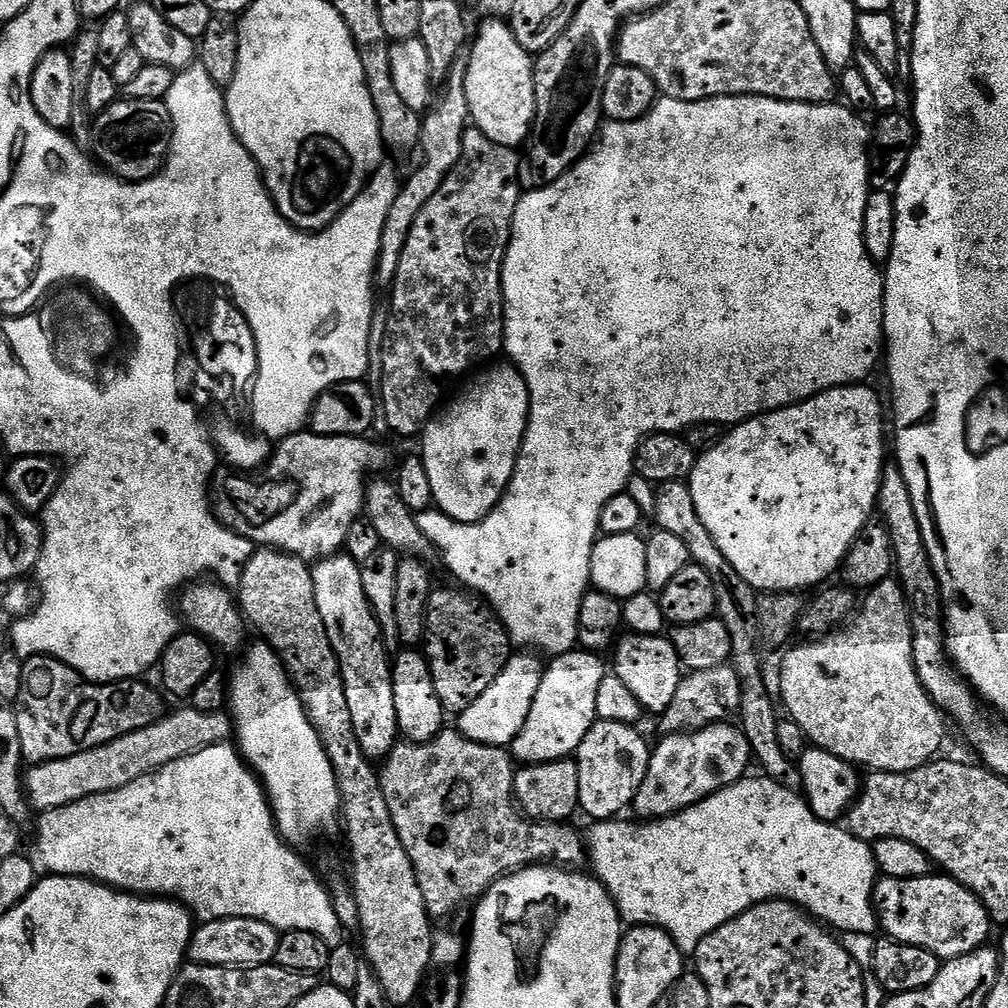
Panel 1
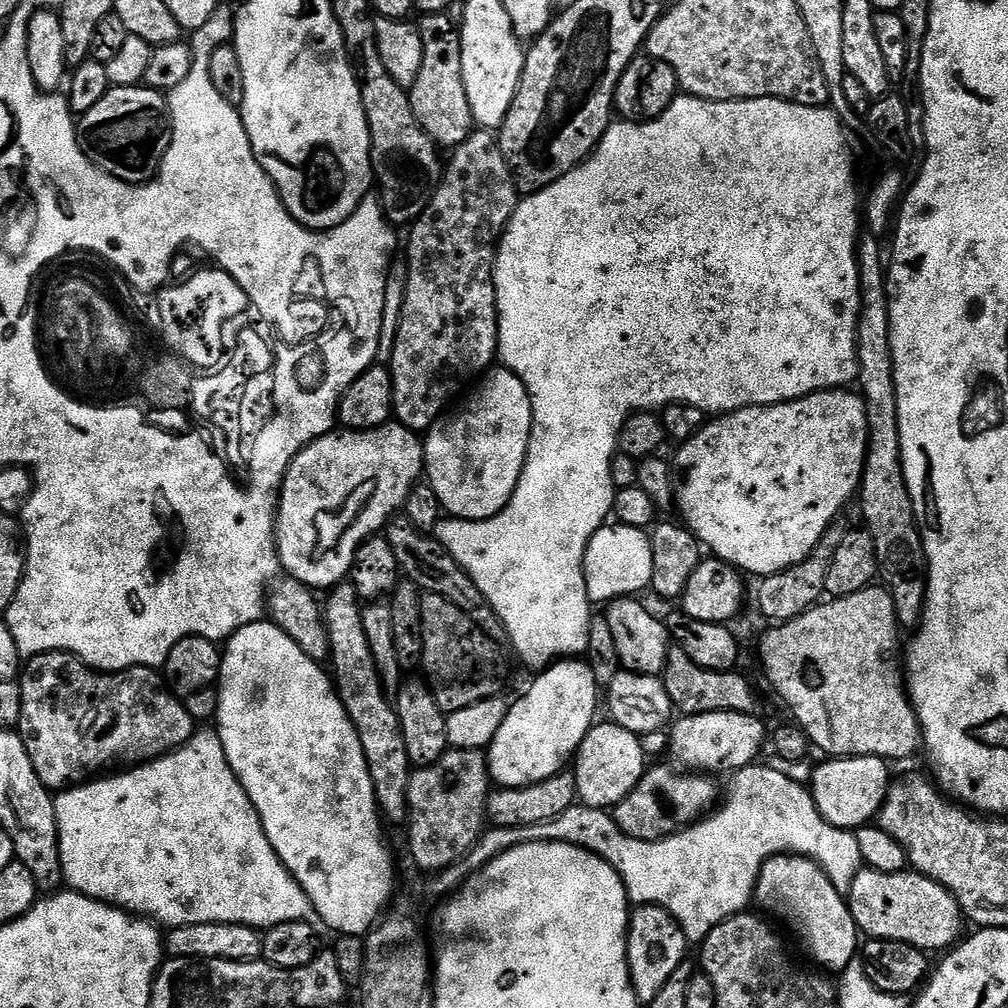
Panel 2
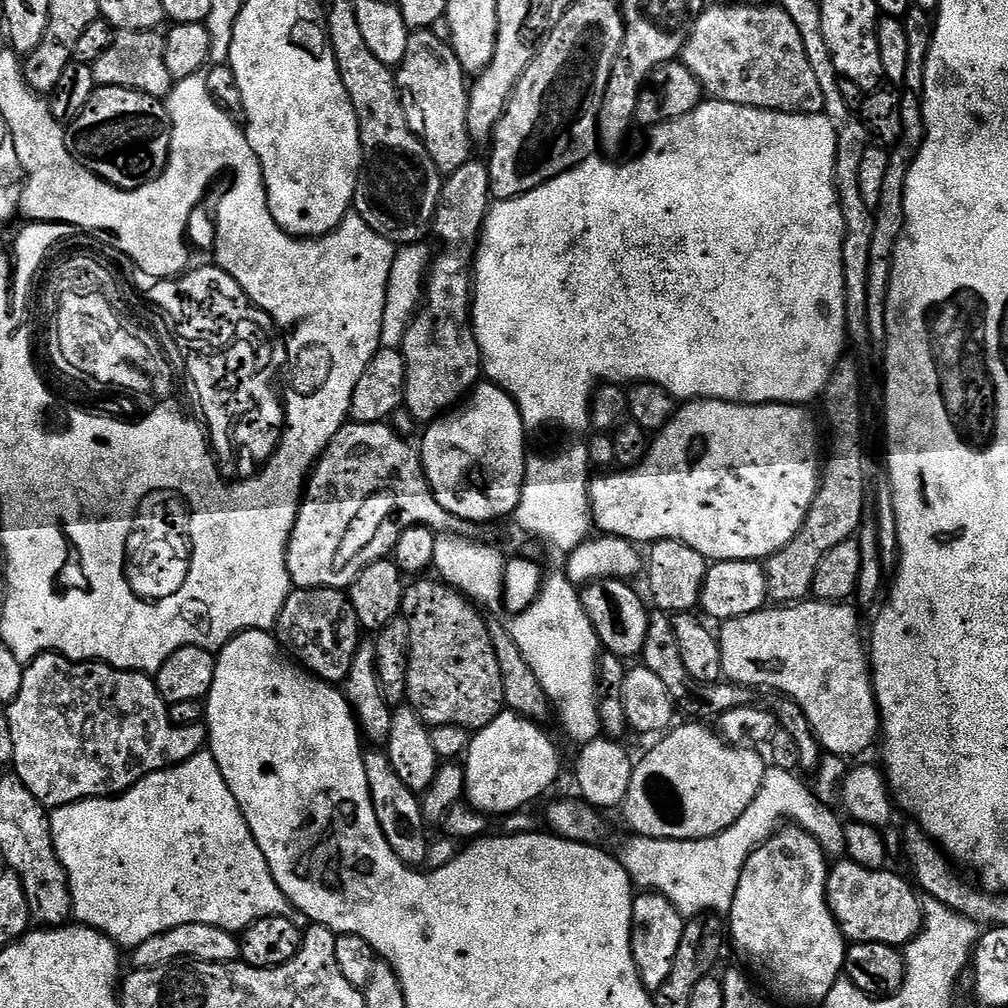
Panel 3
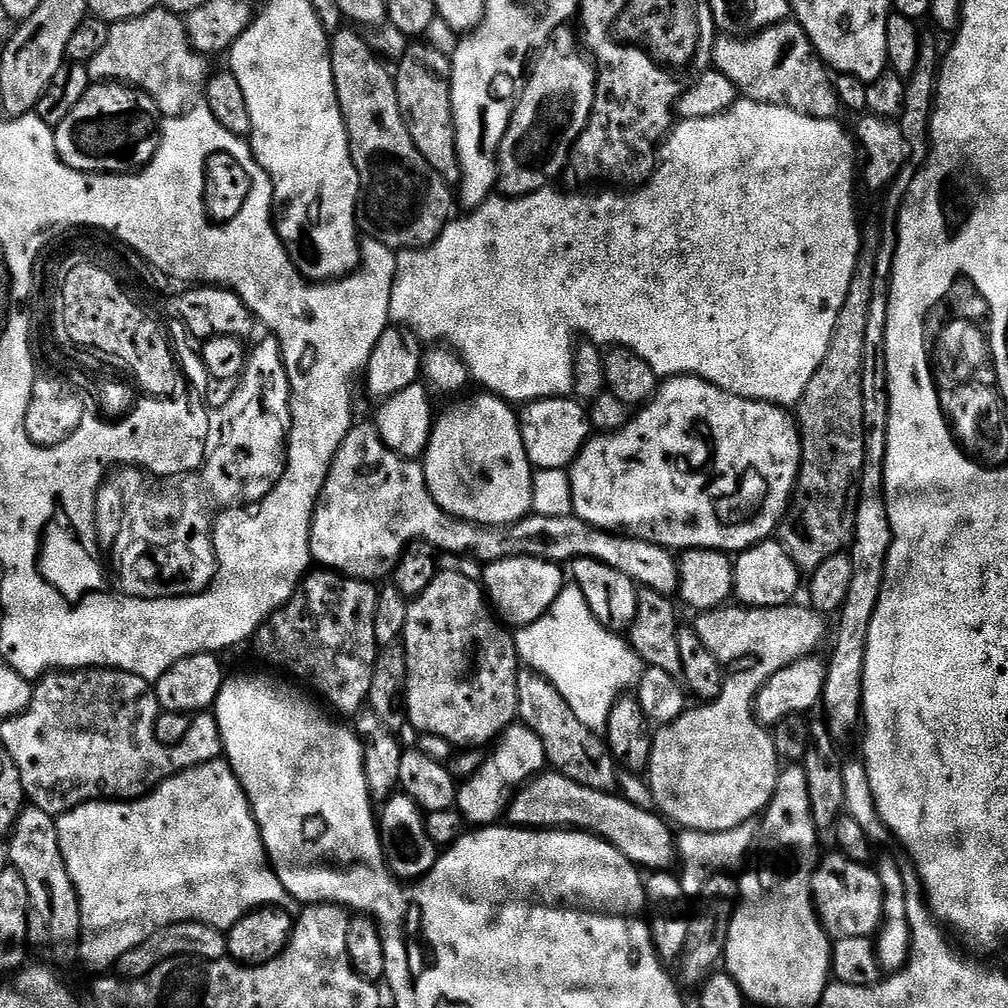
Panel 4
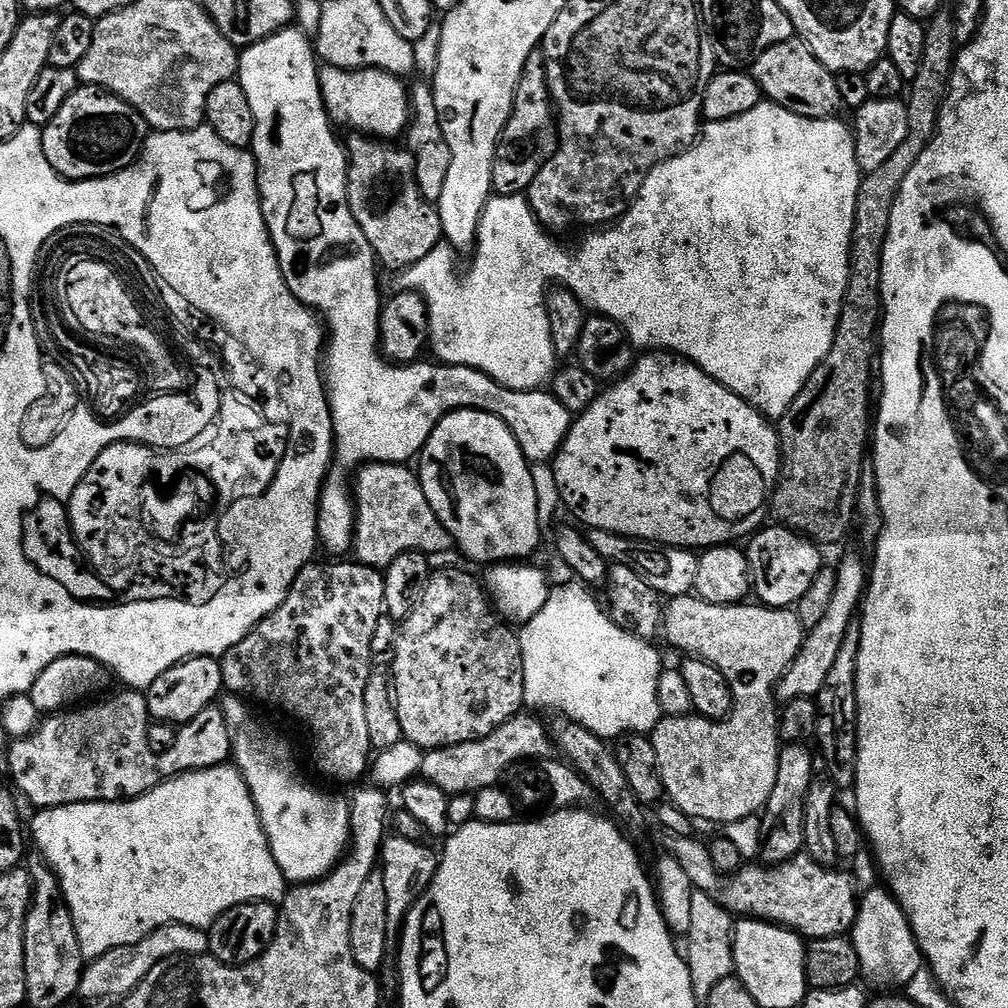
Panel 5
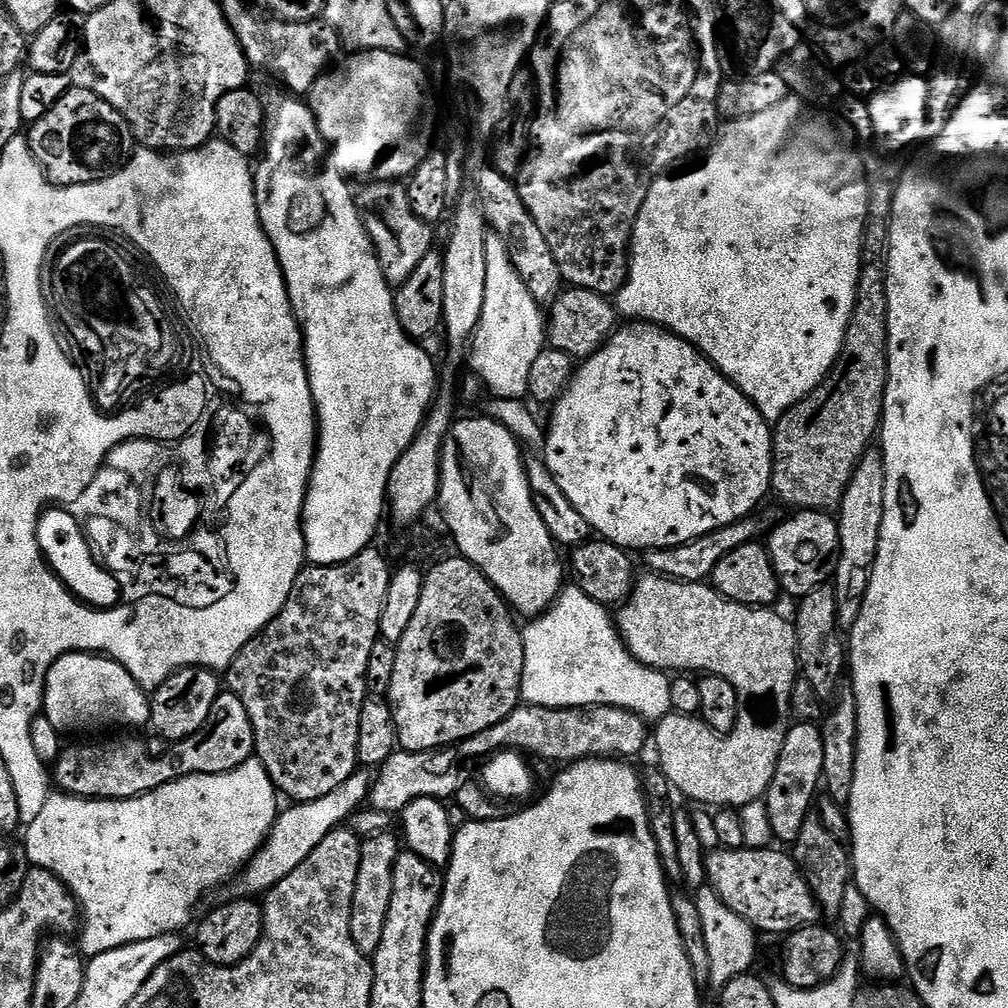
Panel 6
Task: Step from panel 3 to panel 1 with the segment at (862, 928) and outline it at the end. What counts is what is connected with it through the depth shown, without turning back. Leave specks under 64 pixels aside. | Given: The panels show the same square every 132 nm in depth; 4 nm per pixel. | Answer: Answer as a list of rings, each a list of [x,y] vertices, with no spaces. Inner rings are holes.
[[[947,874],[899,880],[884,876],[877,879],[874,907],[883,935],[899,942],[930,950],[941,961],[970,954],[989,943],[994,921],[981,902],[966,886]]]

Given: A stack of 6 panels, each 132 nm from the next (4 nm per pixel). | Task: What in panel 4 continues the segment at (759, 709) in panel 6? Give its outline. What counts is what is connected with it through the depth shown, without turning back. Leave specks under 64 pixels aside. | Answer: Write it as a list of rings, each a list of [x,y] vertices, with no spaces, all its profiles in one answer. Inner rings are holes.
[[[725,606],[717,608],[715,612],[701,612],[695,617],[694,627],[698,638],[702,638],[702,642],[706,645],[706,650],[710,650],[710,654],[714,654],[714,658],[718,658],[718,662],[724,668],[724,685],[722,686],[722,694],[711,702],[705,703],[700,708],[689,707],[680,717],[672,724],[665,724],[652,737],[652,753],[650,754],[650,762],[646,779],[648,788],[652,791],[652,803],[655,811],[663,816],[665,820],[671,822],[677,829],[687,830],[689,832],[721,832],[722,830],[734,830],[734,826],[742,826],[742,822],[747,820],[756,820],[768,807],[772,790],[774,787],[773,773],[768,772],[752,772],[752,768],[748,764],[744,764],[744,752],[748,752],[752,748],[752,724],[754,725],[754,705],[756,703],[756,692],[763,684],[768,681],[771,676],[778,674],[778,670],[782,670],[786,666],[793,664],[795,660],[800,660],[804,656],[811,656],[817,651],[816,647],[824,640],[824,620],[825,617],[819,612],[812,611],[811,607],[796,608],[797,606],[785,606],[782,608],[747,608],[744,606]]]

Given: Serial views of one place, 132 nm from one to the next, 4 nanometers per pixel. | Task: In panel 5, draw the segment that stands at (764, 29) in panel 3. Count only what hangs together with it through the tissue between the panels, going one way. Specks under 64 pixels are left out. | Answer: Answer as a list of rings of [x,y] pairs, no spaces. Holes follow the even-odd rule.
[[[799,38],[770,46],[757,58],[755,64],[751,65],[750,71],[758,82],[761,93],[771,103],[781,104],[794,114],[811,120],[830,120],[839,113],[836,111],[842,108],[835,75]]]

